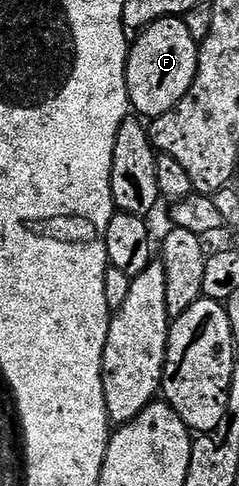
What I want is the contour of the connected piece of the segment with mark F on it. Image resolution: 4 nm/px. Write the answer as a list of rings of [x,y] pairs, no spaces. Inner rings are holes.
[[[183,17],[159,18],[157,22],[151,22],[146,29],[135,35],[128,52],[128,100],[131,109],[137,115],[145,114],[145,119],[148,120],[170,112],[182,100],[182,96],[190,92],[199,63],[200,46],[194,40],[194,36],[190,36]]]

